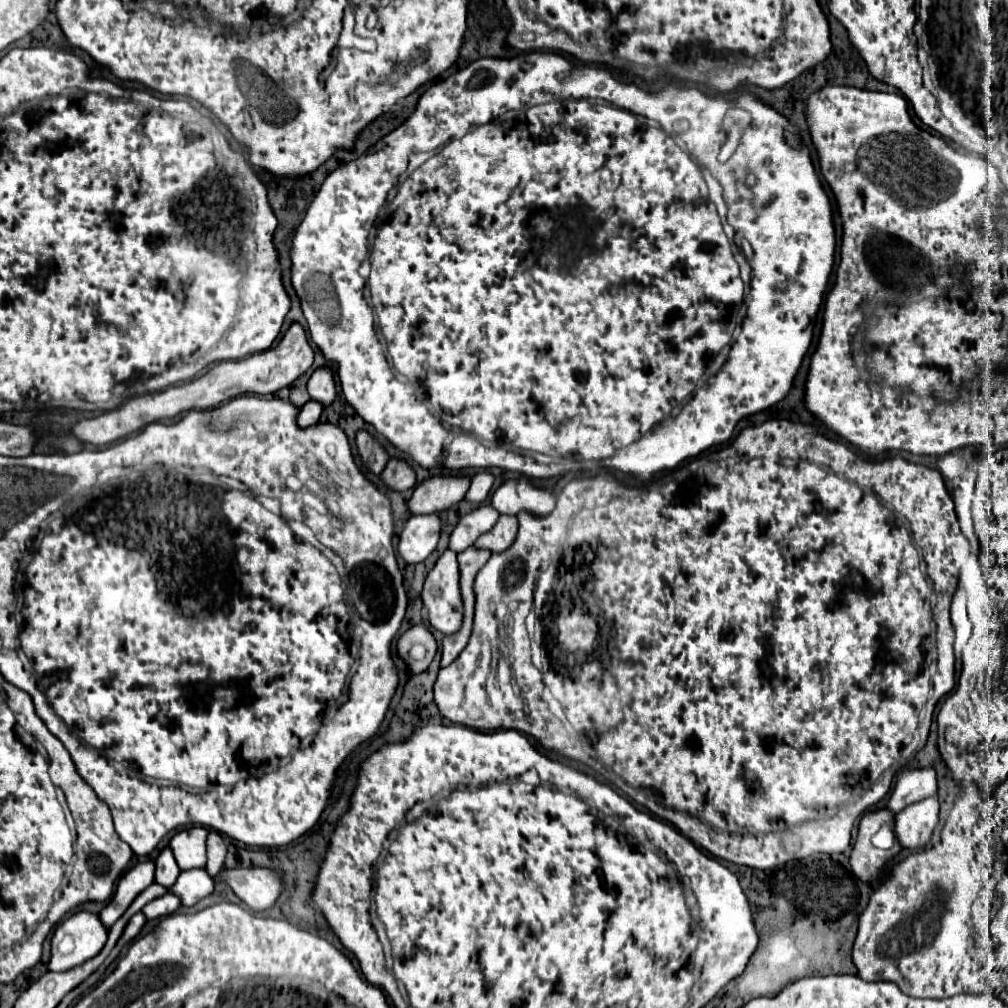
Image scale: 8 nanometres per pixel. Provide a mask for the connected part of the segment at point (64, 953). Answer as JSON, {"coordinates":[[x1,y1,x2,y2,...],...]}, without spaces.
{"coordinates":[[80,911,58,925,52,935,52,959,50,971,68,971,96,957,104,943,108,931,102,929,98,915]]}

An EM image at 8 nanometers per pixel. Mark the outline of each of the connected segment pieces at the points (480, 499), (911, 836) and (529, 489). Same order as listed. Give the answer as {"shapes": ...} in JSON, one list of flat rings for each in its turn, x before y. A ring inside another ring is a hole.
{"shapes":[[[478,471,474,477,472,477,472,483,470,483,470,489,466,493,466,501,472,501,472,503,484,503,488,499,488,493,490,493,490,487,494,483,494,477,488,473,488,471]],[[934,795,896,815,894,833,904,849,918,851,928,845,932,831,938,825,938,807,938,797]],[[520,477,502,483,494,491,490,505,500,515,518,515,520,511,528,511,536,517,546,517,554,509,556,497,550,491,536,489,526,477]]]}

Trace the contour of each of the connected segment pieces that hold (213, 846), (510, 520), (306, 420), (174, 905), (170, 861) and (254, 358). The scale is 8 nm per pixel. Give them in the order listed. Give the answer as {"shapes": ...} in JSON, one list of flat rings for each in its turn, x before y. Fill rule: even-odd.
{"shapes":[[[210,831,206,841,206,853,208,853,208,863,204,869,208,871,210,877,216,877,224,869,224,859,226,859,226,843,220,837,220,833]],[[500,517,498,523,490,529,490,533,484,533,474,547,476,549,488,549,490,553,502,553,506,551,518,533,518,521,516,517]],[[308,401,302,409,300,409,300,413,298,413,298,425,302,427,302,429,306,429,306,427,310,427,310,425,316,425,318,423,318,419,320,419,320,415,322,415,322,405,318,405,316,401]],[[166,893,166,895,162,895,162,897,154,899,154,901,150,901,150,903,142,909,142,913,144,913,146,919,160,919,160,917,166,917,166,915,176,913,178,907,180,907,178,897]],[[166,847,160,857,156,859,156,873,154,873,154,881,162,887,170,887,174,885,174,881,180,875,180,867,172,855,172,851]],[[294,323,276,347,266,349,266,351,256,353,256,355,250,355,250,357,240,359,240,361,222,361,222,363,214,365,208,373,204,373,202,377,196,377,196,379,192,379,180,387,168,387,168,389,158,391,158,393,146,393,146,395,134,397,114,411,102,413,94,419,80,421,78,425,74,425,74,435,84,443,106,445,106,443,118,441,130,433,136,433,154,421,170,419,170,417,176,417,184,411,210,409,210,407,220,405,222,401,228,401,232,397,246,395,246,393,270,395,270,393,276,393,278,389,294,383,302,373,308,371,312,361,314,361,314,351,306,339,306,333,300,325]]]}

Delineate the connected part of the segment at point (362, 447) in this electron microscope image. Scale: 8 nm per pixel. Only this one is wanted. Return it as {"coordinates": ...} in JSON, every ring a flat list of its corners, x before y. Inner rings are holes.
{"coordinates":[[358,431,356,449,358,449,362,463,368,467,368,471,374,473,374,475,380,475,382,469,386,467,386,463,388,463,388,455,386,455,384,447,370,433]]}

